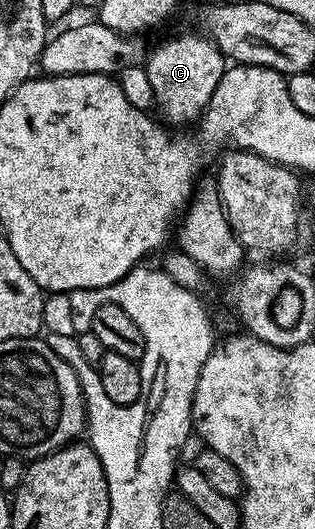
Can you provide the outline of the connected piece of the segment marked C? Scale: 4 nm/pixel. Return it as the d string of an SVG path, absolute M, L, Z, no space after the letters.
M194 32L169 38L154 50L152 47L143 65L156 109L161 109L160 117L170 127L185 128L205 113L215 88L219 88L219 80L225 75L227 59L212 40Z

